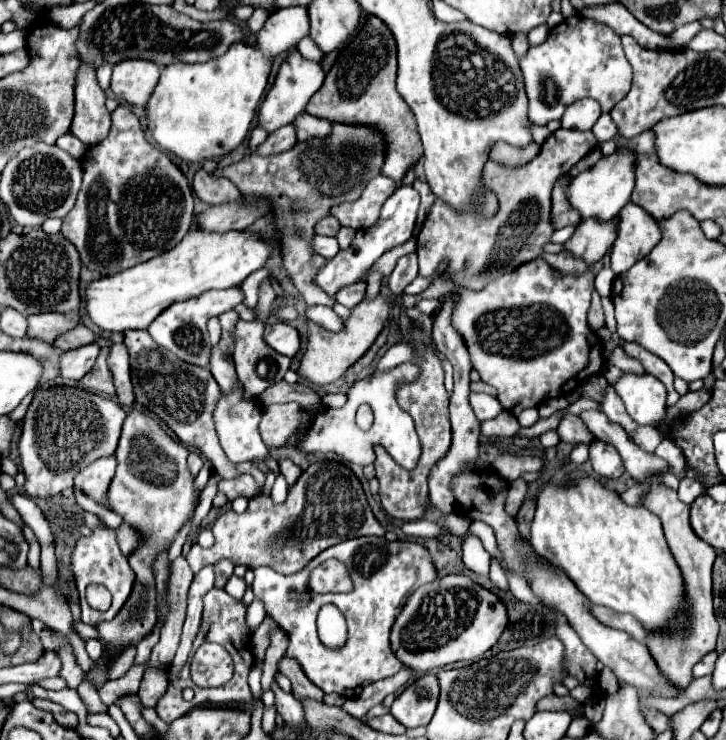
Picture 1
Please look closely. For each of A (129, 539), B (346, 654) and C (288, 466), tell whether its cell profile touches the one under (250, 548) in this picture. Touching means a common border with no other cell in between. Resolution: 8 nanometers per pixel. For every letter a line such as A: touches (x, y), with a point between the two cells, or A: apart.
A: apart
B: touches (317, 555)
C: touches (297, 479)

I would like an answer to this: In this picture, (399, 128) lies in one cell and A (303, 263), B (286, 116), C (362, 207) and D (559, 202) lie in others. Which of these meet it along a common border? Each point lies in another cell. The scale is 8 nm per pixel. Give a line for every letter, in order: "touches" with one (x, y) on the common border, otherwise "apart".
A: touches (373, 127)
B: touches (315, 92)
C: touches (390, 177)
D: apart

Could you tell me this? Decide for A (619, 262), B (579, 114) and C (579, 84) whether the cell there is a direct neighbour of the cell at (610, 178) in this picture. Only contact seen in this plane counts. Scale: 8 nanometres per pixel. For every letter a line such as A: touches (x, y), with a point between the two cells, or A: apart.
A: touches (621, 208)
B: apart
C: apart

